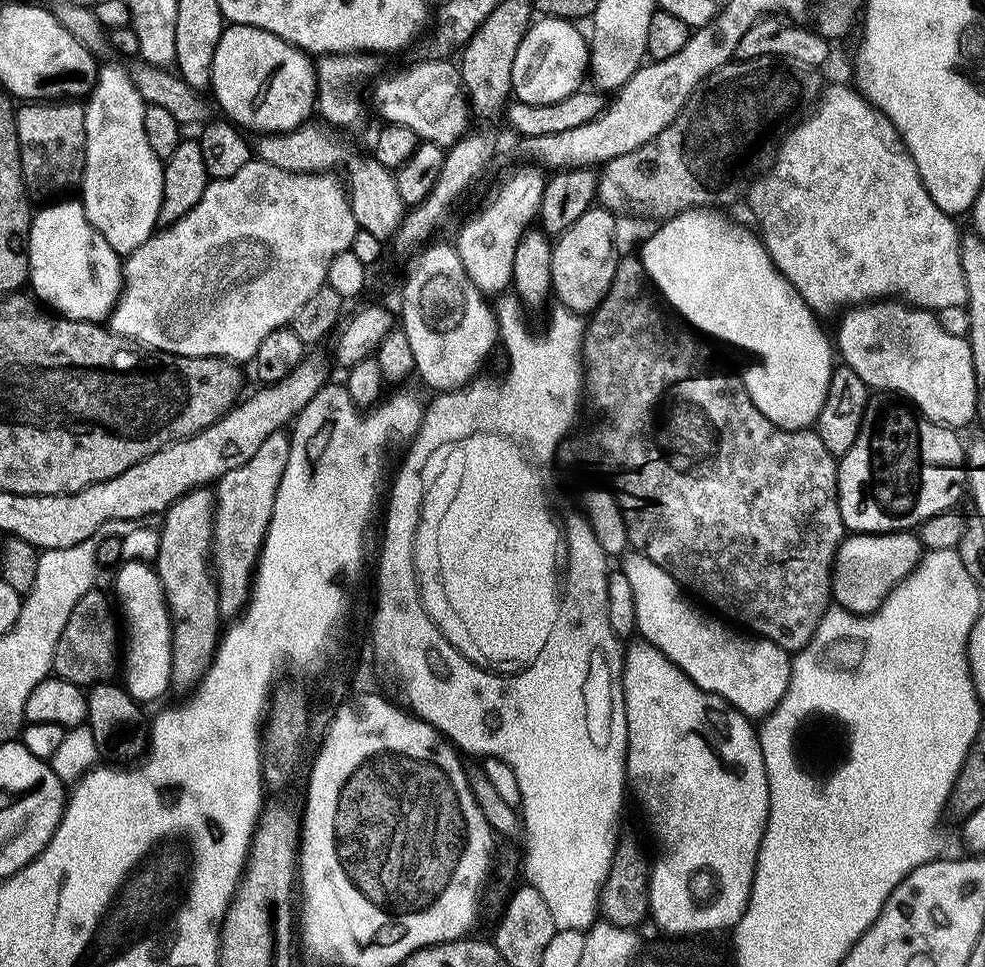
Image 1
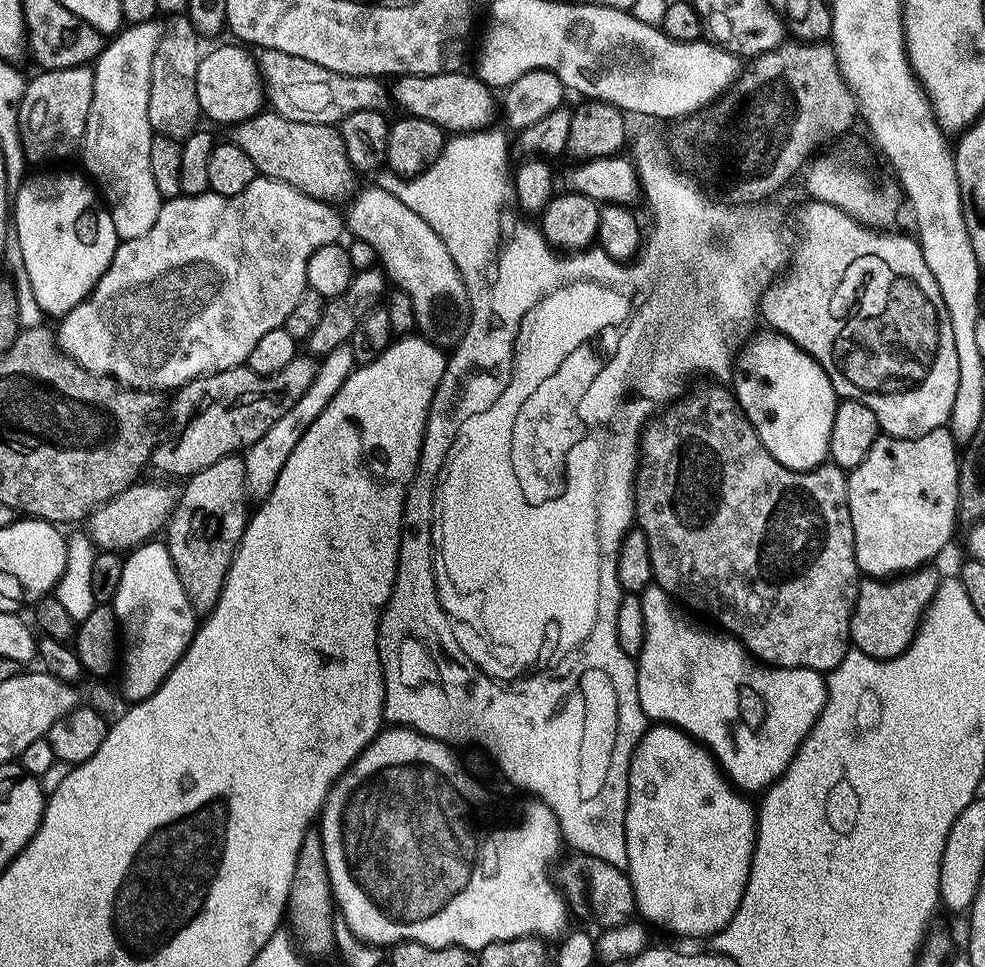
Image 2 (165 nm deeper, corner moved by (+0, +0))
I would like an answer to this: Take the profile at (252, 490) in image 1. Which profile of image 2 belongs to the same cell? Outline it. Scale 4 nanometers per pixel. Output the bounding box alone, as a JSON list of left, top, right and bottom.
[242,343,357,501]

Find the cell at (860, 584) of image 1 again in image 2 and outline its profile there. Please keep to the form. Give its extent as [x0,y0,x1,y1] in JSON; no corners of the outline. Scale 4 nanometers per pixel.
[848,566,942,660]

